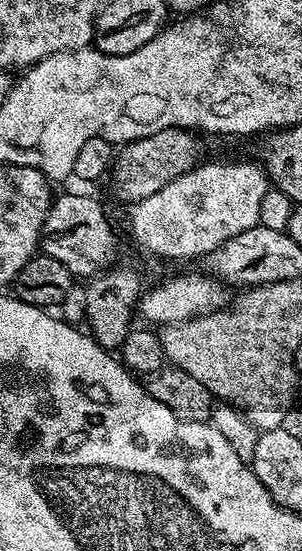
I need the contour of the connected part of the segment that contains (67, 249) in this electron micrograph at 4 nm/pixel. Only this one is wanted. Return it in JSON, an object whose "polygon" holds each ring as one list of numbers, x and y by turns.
{"polygon":[[62,195,53,200,42,226,41,254,56,257,75,277,93,277,115,266,118,235,106,220,106,211,90,195]]}

